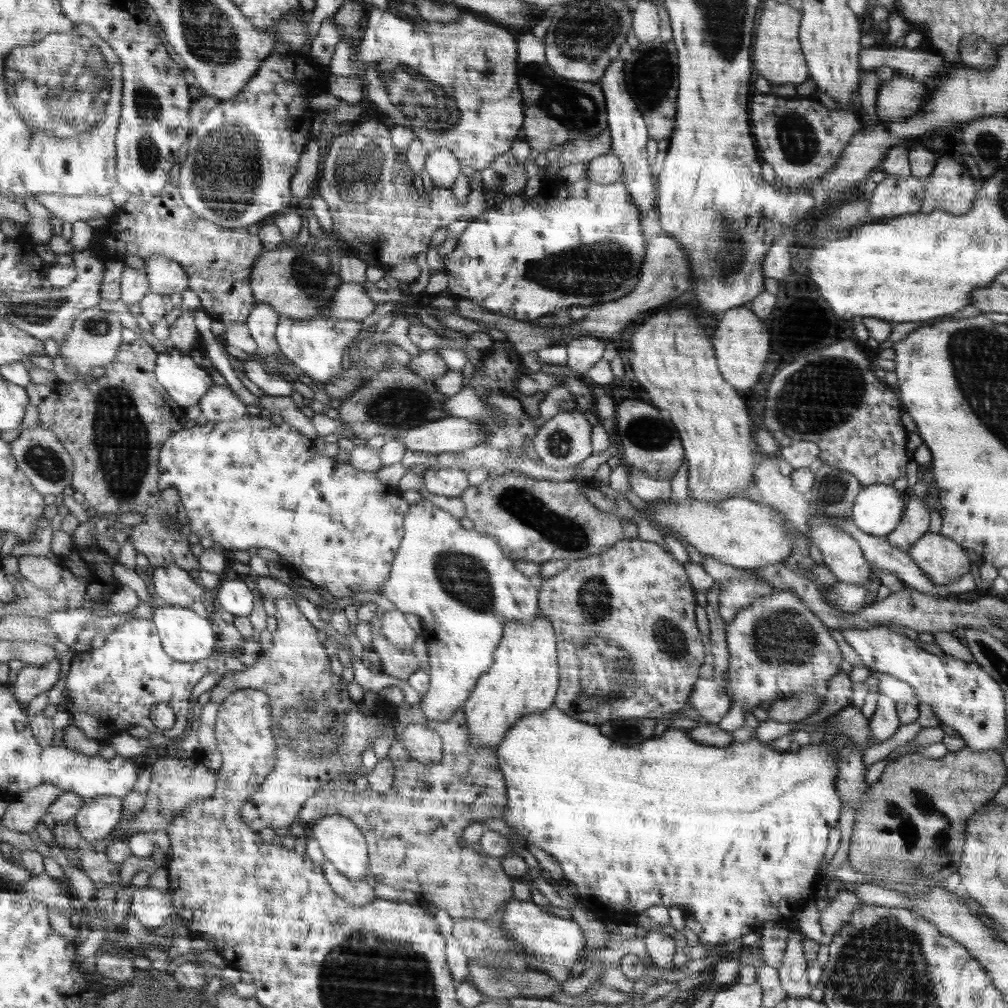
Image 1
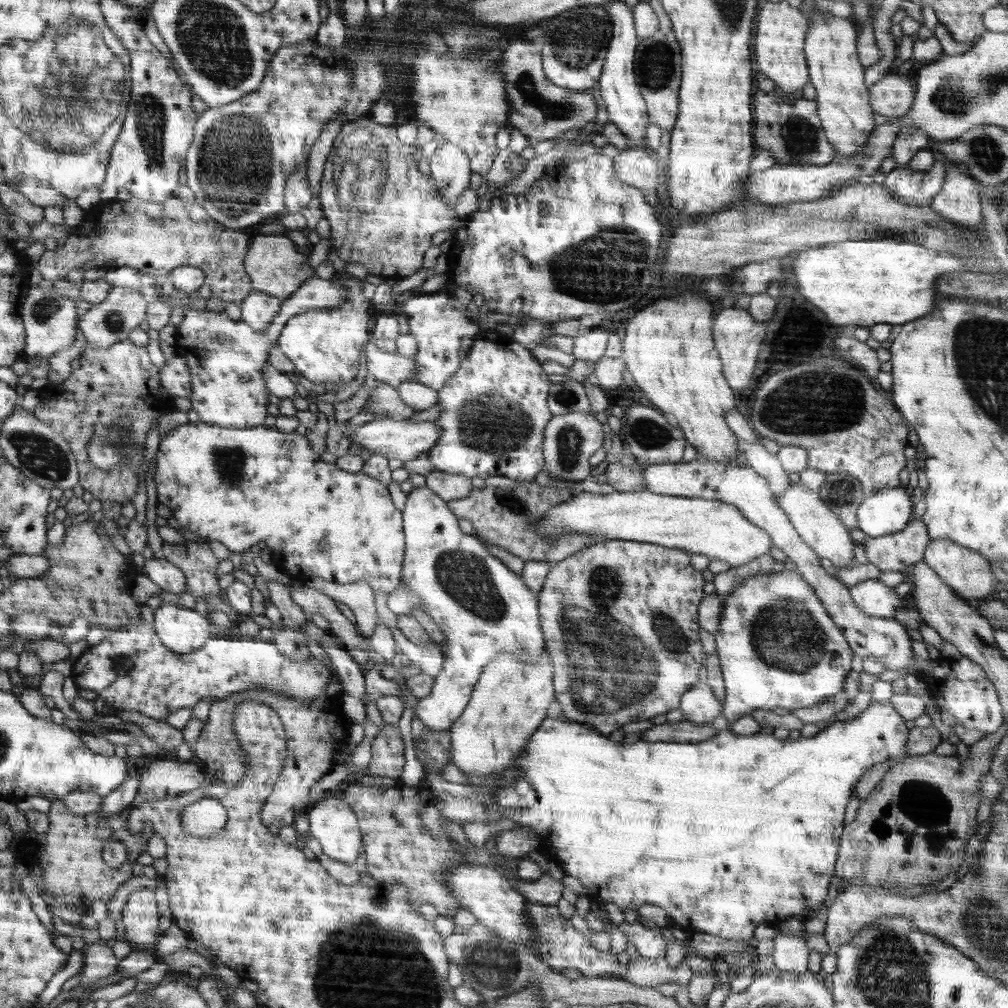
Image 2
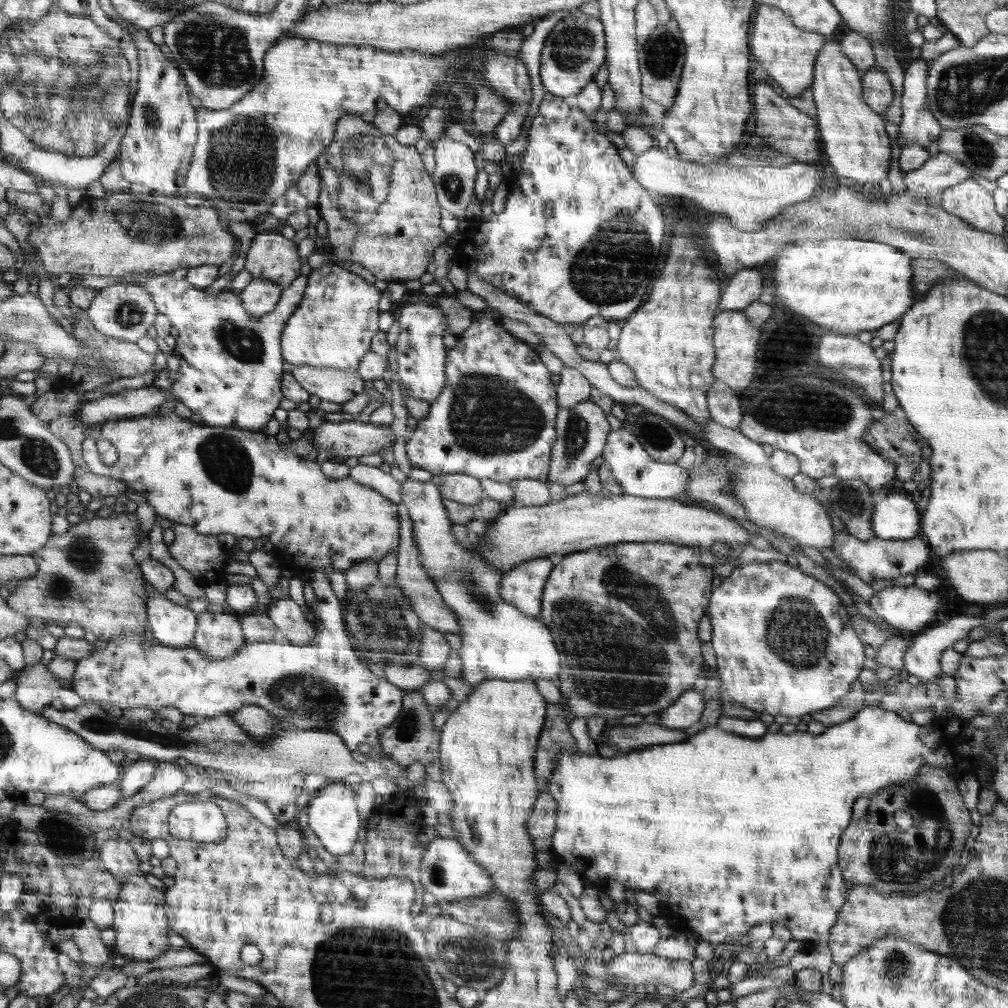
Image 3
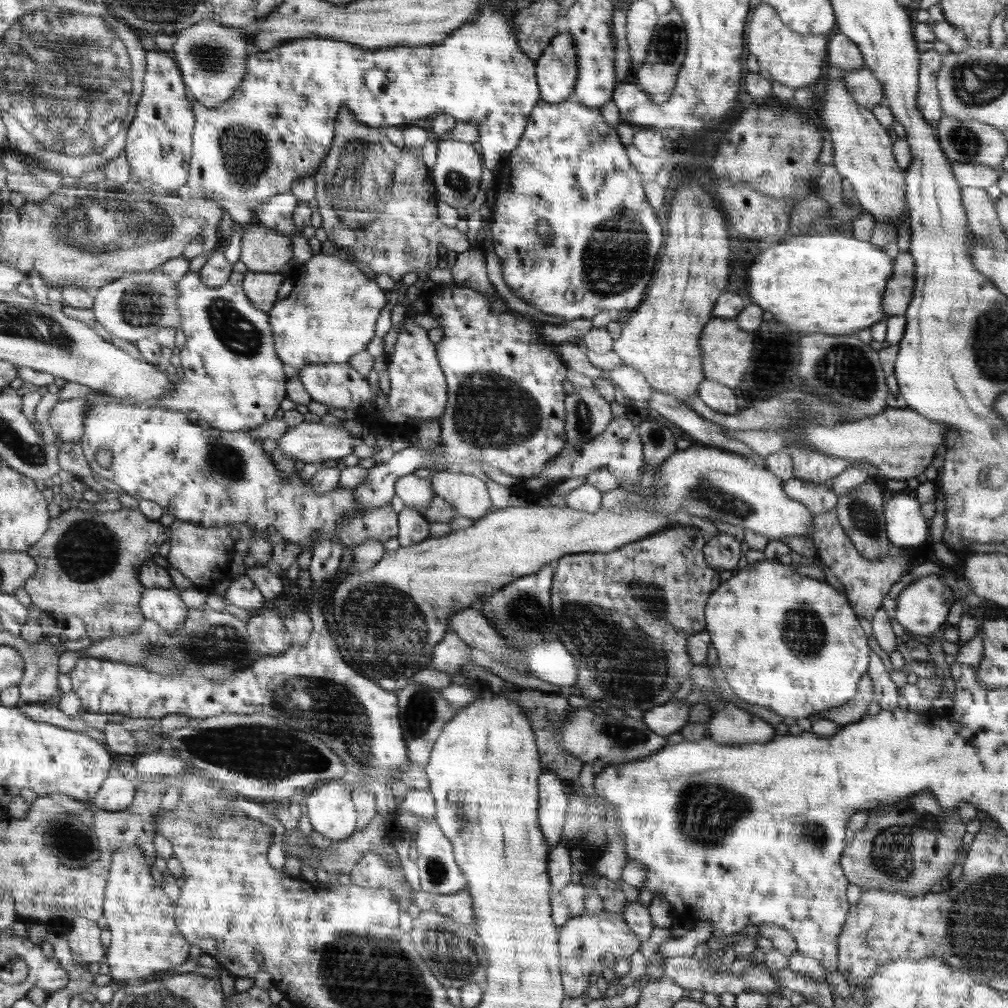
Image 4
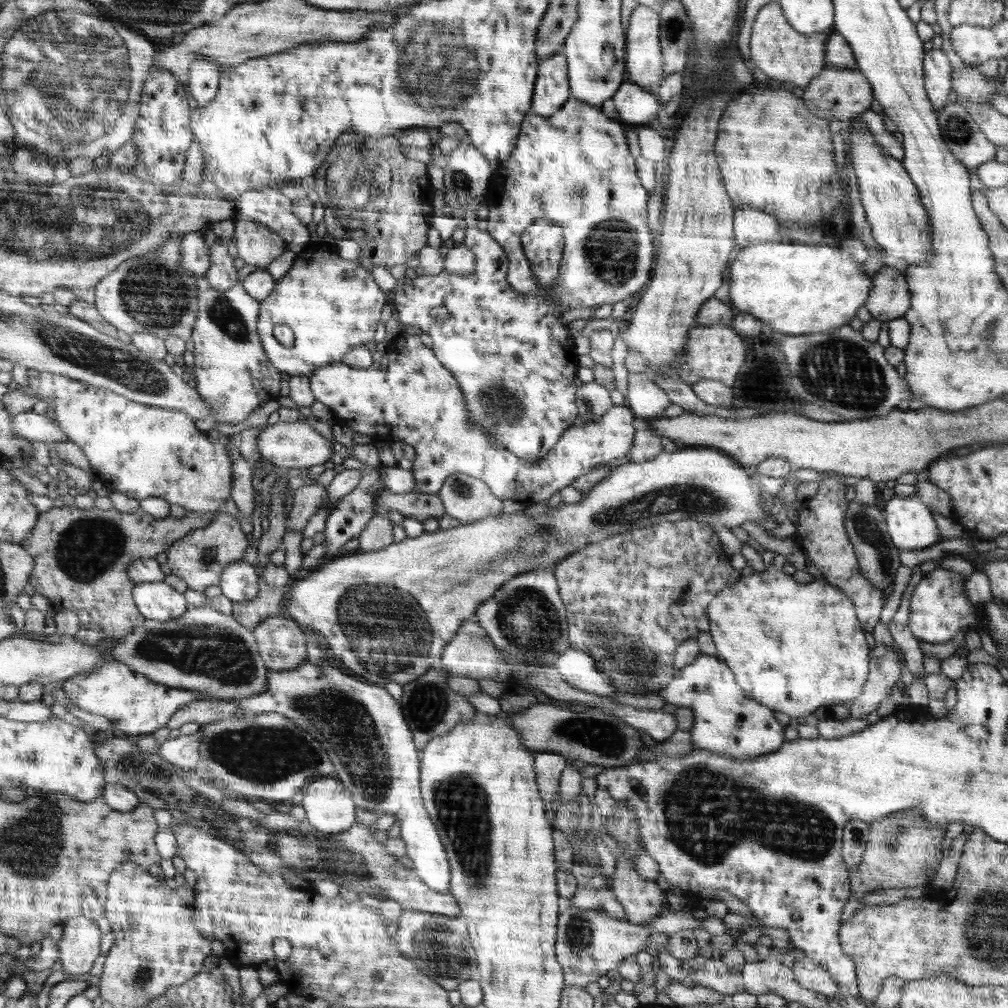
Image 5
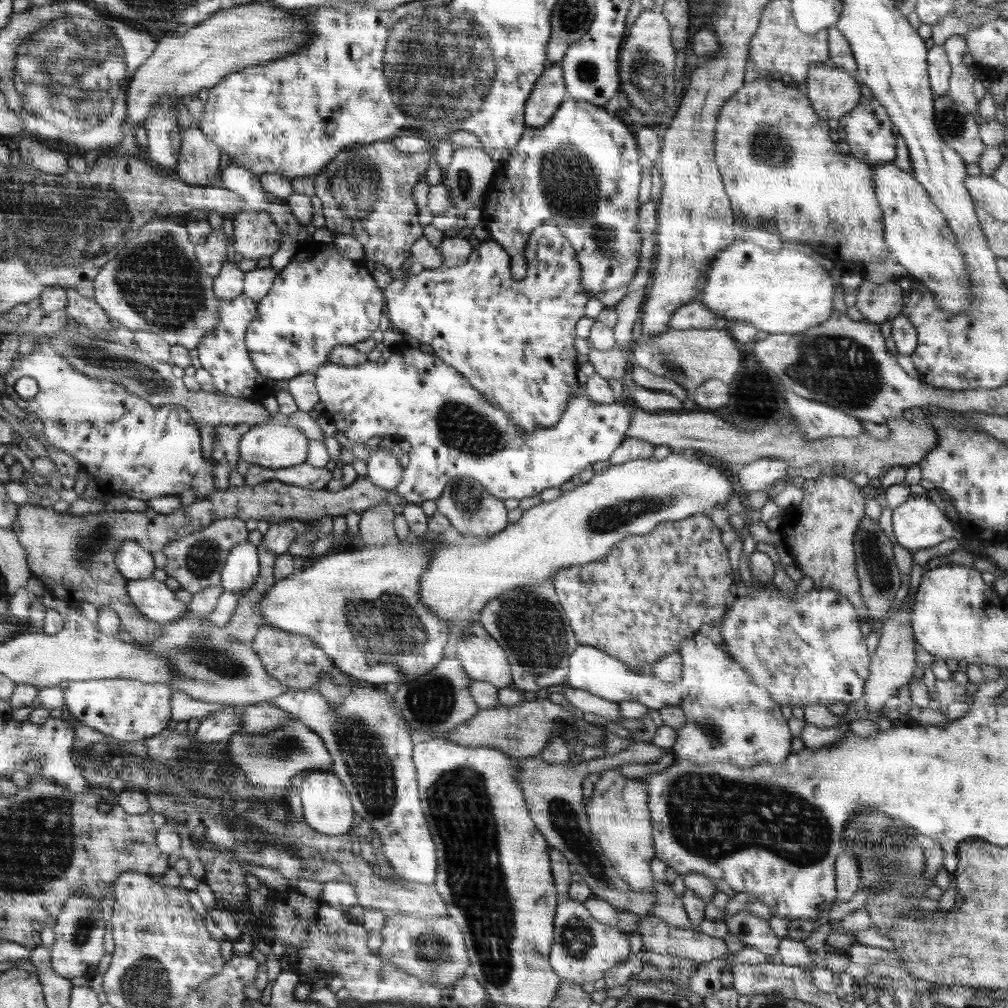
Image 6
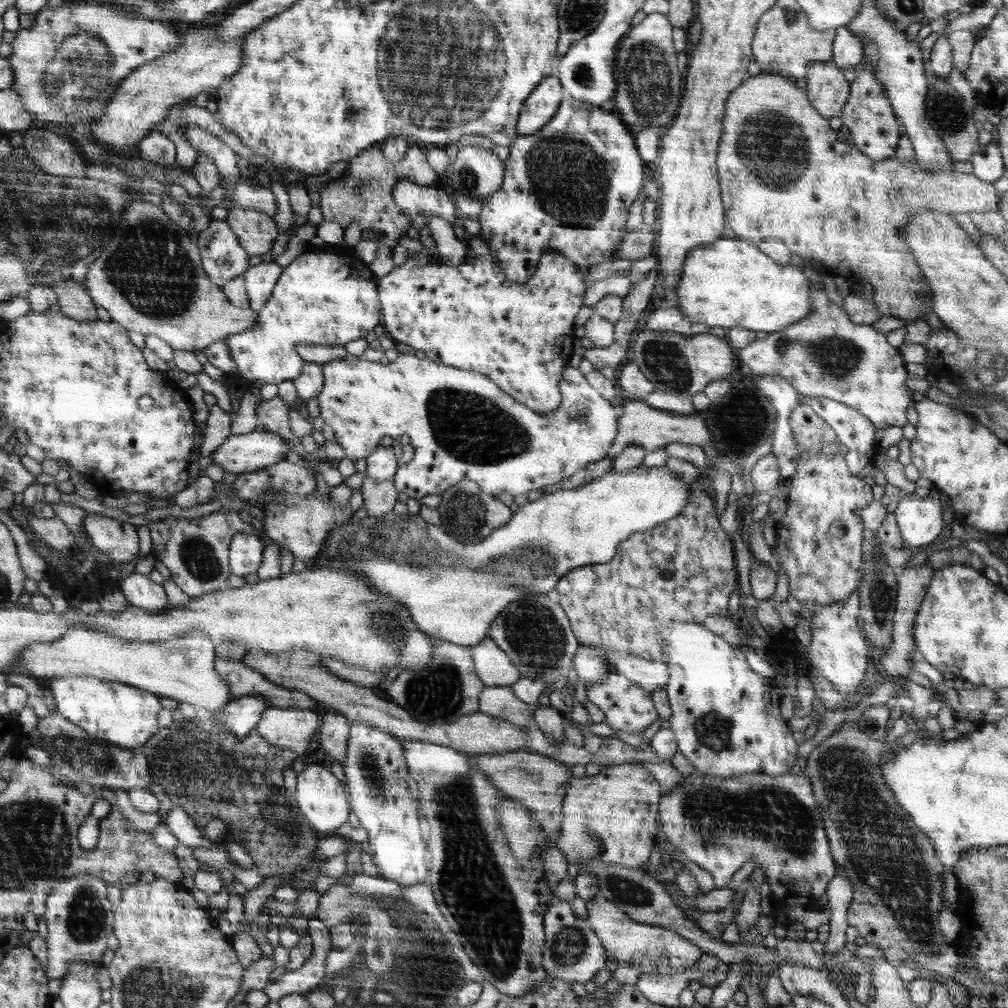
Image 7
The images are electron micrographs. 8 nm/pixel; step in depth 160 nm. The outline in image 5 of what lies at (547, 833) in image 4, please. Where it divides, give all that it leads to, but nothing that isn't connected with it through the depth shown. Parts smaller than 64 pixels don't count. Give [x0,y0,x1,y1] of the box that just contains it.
[535,752,568,820]

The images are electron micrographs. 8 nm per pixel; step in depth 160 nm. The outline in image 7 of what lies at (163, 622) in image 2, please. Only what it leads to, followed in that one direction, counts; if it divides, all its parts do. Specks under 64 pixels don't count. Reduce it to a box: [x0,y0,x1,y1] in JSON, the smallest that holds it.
[118,573,171,614]

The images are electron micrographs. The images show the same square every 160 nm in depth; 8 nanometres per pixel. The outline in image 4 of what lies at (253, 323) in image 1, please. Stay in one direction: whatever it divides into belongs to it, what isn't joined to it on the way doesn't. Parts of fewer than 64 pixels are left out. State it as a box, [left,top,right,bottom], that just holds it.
[243,271,285,313]

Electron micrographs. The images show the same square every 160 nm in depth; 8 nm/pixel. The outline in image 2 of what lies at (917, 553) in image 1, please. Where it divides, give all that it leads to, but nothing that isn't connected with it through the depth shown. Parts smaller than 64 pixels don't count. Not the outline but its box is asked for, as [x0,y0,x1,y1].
[923,538,997,600]

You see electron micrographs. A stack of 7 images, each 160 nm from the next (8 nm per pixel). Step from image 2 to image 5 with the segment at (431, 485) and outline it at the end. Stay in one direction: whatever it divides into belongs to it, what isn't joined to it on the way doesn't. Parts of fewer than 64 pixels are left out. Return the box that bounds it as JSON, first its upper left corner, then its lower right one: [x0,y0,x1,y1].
[436,473,502,525]

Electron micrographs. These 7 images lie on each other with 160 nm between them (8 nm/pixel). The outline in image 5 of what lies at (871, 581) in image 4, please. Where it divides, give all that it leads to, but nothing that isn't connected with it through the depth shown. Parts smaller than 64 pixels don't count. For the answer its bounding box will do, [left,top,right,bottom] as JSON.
[794,479,887,632]

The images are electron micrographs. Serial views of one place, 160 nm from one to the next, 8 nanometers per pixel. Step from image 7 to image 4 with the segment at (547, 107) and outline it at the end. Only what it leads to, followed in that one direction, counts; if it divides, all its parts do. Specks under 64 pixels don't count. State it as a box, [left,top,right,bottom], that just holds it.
[537,27,579,104]

